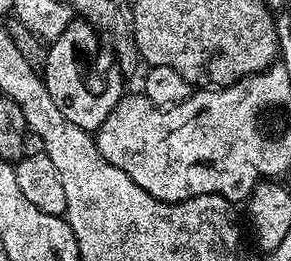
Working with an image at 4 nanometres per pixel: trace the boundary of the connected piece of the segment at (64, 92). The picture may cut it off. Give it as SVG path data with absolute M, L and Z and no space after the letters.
M82 18L72 19L70 26L65 30L65 34L61 34L55 40L50 41L47 61L41 73L45 86L49 90L49 98L53 98L53 102L57 102L57 110L61 110L61 114L65 114L65 118L69 118L69 122L73 122L73 126L81 126L90 133L94 133L102 126L105 118L109 118L109 110L113 110L113 106L117 106L119 99L125 95L124 73L120 72L119 65L115 62L114 52L110 50L102 52L99 49L99 40L101 44L100 33L92 28L86 20Z

